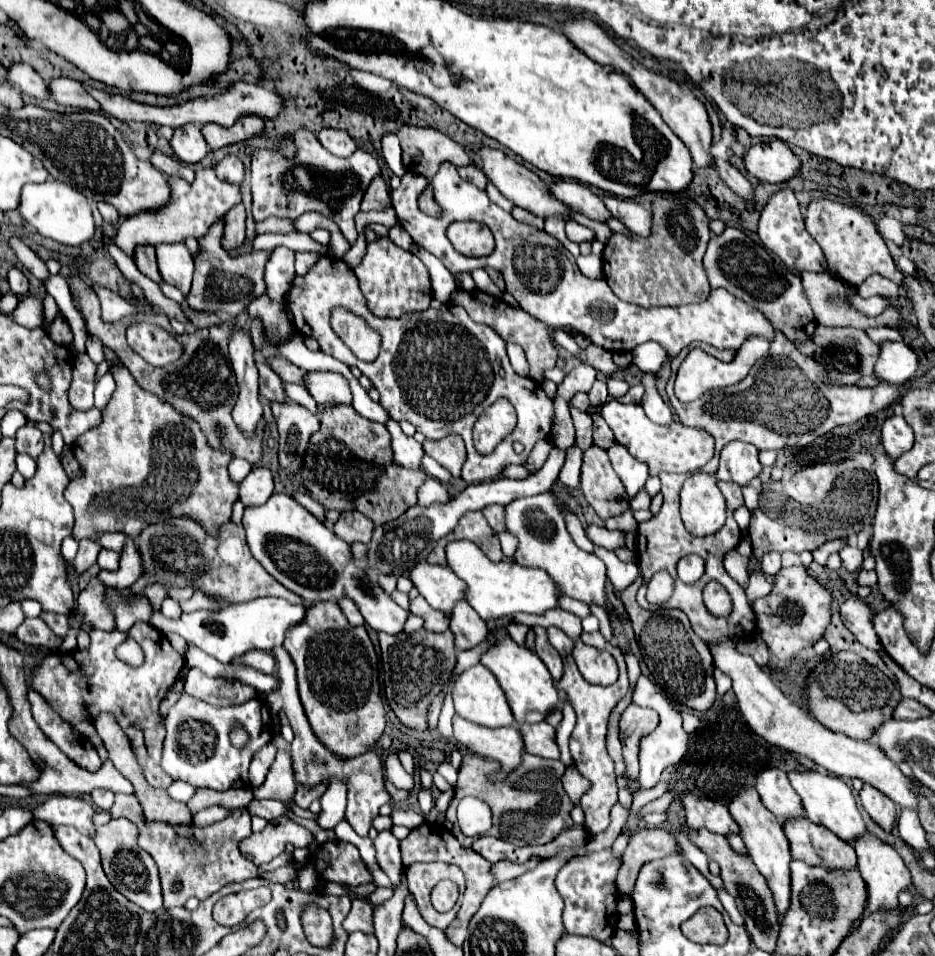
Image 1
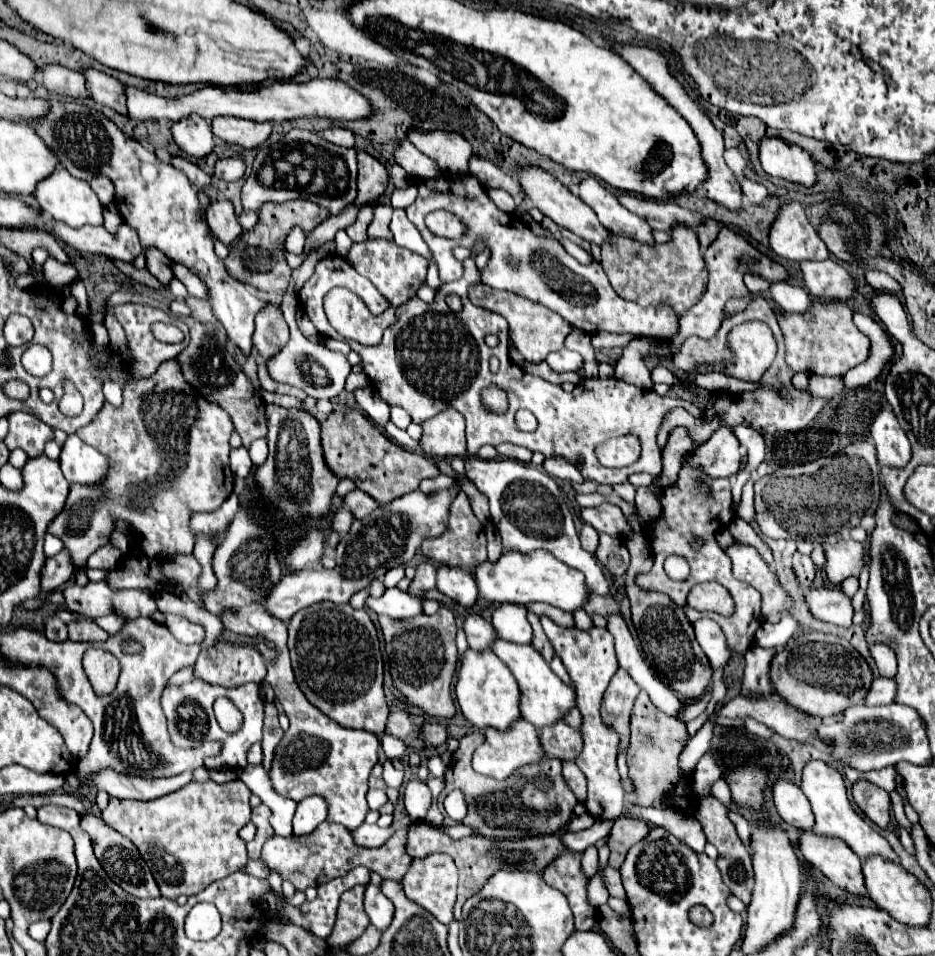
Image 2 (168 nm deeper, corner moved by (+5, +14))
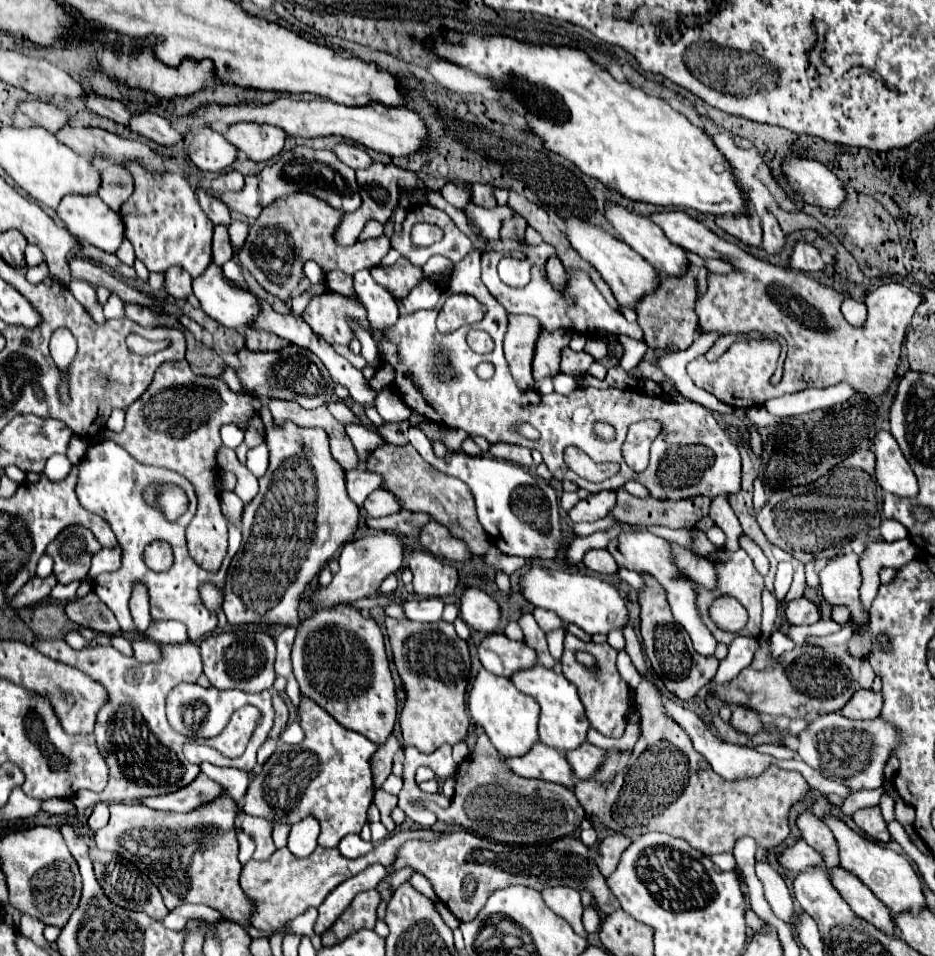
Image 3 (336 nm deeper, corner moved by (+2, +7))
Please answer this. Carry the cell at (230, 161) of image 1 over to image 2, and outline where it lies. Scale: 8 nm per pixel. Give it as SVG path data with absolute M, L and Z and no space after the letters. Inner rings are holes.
M223 158L215 164L215 178L235 182L245 174L245 164L239 158Z

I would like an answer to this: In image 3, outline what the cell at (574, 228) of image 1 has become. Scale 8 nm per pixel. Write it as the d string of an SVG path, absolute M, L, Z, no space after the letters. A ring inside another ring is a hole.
M472 201L466 205L464 211L466 211L466 217L480 231L480 237L484 239L482 253L492 251L490 249L490 241L500 237L499 232L502 221L506 221L508 217L514 217L516 215L516 211L512 211L510 205L498 205L494 209L484 209L484 207L480 207L480 205L472 203Z

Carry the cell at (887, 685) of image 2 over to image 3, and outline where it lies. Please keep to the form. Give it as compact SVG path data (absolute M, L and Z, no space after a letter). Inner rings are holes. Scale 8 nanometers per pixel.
M860 689L846 703L846 707L842 709L842 715L850 719L874 719L880 715L882 703L884 703L884 697L880 691L876 693L872 689Z

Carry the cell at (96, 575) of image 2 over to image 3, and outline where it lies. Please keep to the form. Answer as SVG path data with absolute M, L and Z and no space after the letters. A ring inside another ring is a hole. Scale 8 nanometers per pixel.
M74 581L68 585L58 583L53 587L49 597L62 602L75 599L80 583L81 581Z

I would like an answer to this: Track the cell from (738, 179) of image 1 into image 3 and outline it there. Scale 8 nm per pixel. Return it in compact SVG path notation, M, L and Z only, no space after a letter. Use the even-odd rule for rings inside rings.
M770 211L762 213L762 231L764 231L764 241L762 241L764 251L770 255L778 253L784 245L784 231L780 229L776 217Z

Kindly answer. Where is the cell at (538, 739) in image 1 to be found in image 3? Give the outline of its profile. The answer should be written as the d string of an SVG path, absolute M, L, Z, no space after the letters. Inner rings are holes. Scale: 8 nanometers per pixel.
M590 743L580 745L580 749L570 749L568 753L564 753L568 757L568 763L572 765L572 771L578 779L590 779L594 777L602 757L604 757L604 749L594 747Z

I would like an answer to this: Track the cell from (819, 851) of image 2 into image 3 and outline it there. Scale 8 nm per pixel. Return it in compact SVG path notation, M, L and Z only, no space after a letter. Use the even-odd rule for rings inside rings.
M836 865L836 869L828 869L828 875L834 889L842 893L842 897L846 899L846 903L852 907L856 915L864 917L884 933L890 935L894 933L890 911L880 899L876 899L876 895L858 877L852 877L852 873L848 873L848 869L840 865Z

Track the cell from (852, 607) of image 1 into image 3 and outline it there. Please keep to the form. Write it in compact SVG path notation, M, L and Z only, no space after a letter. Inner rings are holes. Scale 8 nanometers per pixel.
M806 597L786 603L786 619L792 625L812 625L820 621L820 609Z

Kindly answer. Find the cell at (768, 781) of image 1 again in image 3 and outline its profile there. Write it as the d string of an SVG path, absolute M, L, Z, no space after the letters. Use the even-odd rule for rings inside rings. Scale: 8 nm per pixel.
M804 811L798 815L796 821L802 839L814 847L818 853L824 855L824 865L826 869L838 865L838 851L836 851L836 841L832 831L824 825L822 819L818 819L816 815L812 815L810 811Z

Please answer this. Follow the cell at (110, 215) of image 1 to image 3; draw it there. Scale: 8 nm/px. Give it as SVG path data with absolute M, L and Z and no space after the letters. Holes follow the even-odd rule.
M106 165L100 171L98 195L100 195L100 199L104 199L104 203L108 207L112 207L112 211L118 213L122 203L132 195L132 191L134 191L132 177L120 165Z

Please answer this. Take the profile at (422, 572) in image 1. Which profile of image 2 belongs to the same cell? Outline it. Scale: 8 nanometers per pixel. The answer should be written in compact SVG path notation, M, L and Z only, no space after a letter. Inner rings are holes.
M439 566L437 570L437 590L447 594L451 600L455 600L463 608L473 608L477 602L477 584L471 572L463 568L449 568Z

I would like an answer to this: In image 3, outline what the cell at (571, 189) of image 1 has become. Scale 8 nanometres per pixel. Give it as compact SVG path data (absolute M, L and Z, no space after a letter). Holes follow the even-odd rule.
M614 203L614 205L608 205L608 223L614 227L614 233L618 237L622 237L622 241L628 243L638 255L642 255L658 273L682 275L686 271L686 265L688 265L686 251L680 245L670 243L666 239L666 235L662 233L662 229L656 223L652 223L648 217L636 215L636 213L620 207L618 203Z

